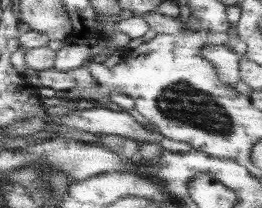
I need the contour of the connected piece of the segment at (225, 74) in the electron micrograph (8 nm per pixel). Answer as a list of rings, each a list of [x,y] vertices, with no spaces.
[[[204,45],[199,52],[214,67],[218,80],[229,89],[238,79],[238,59],[229,48],[224,45]]]

